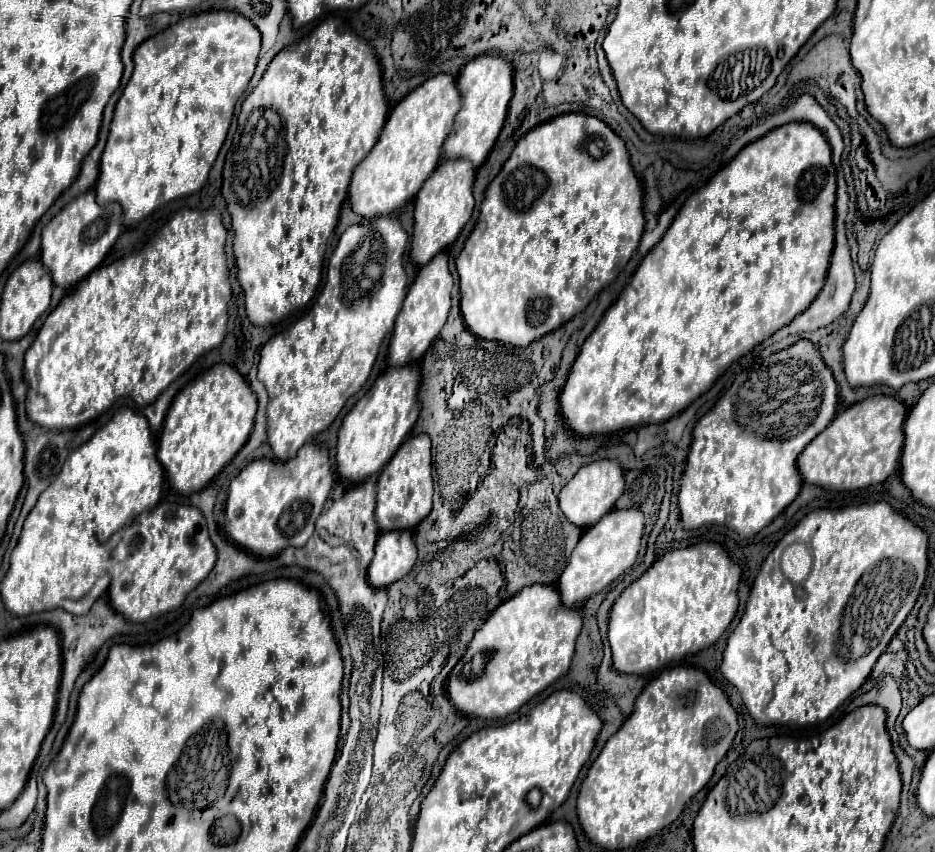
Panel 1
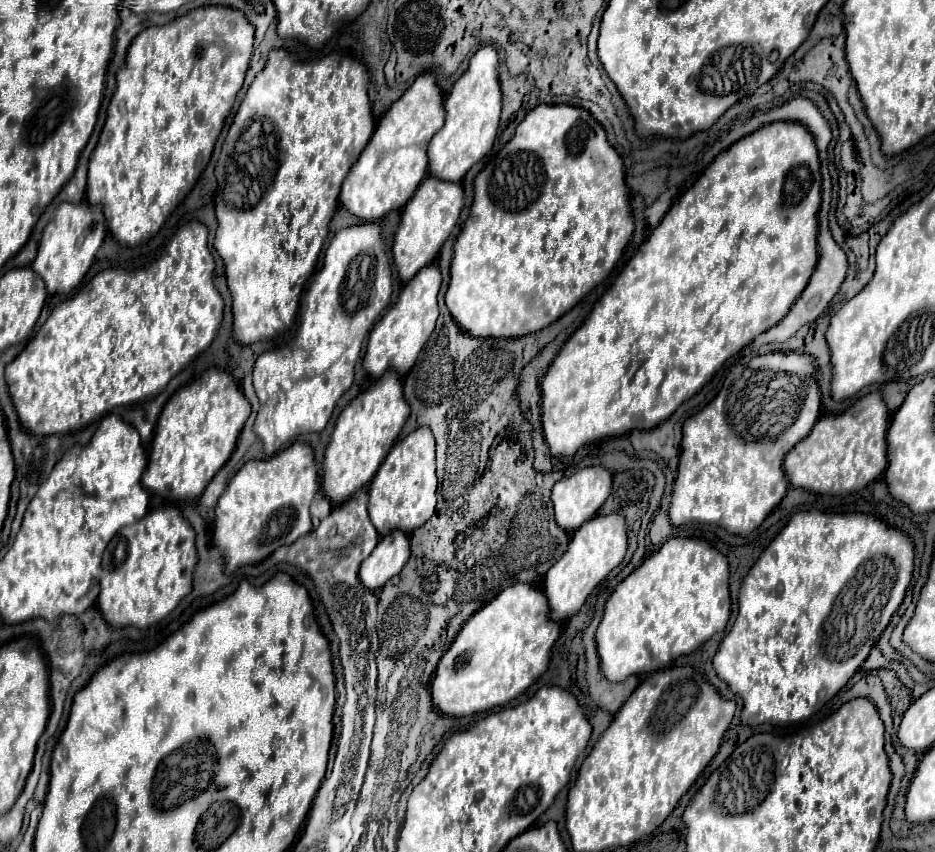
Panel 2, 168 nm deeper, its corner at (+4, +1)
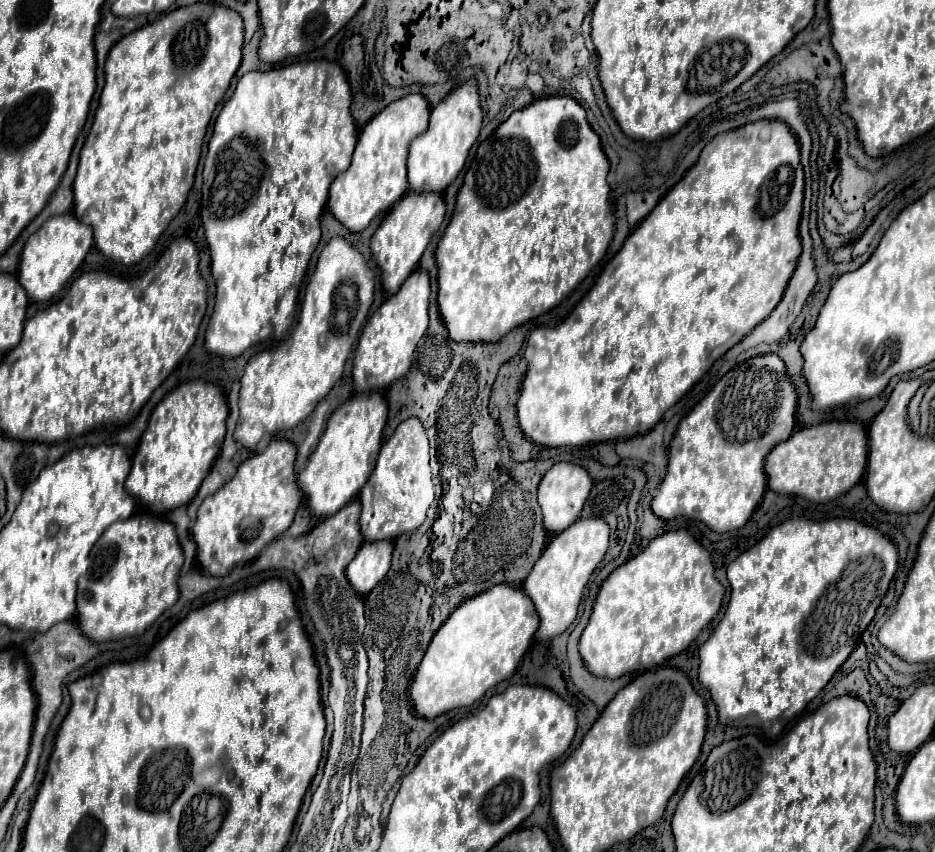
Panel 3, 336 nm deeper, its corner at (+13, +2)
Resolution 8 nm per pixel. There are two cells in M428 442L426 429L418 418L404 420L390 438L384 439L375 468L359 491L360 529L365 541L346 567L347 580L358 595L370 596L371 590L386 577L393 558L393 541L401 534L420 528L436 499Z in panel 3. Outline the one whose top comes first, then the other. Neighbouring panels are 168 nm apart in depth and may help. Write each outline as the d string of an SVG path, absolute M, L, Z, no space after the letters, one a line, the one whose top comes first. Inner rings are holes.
M415 417L404 420L390 438L384 439L375 468L359 491L360 529L365 541L395 541L401 534L412 533L422 526L436 499L428 442L426 429Z
M390 540L364 541L346 567L347 580L358 595L368 597L391 568L394 543Z

